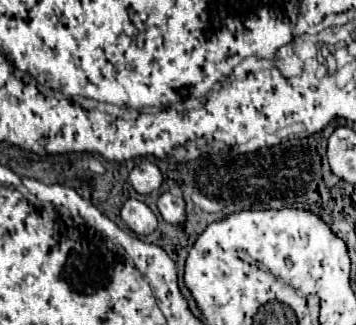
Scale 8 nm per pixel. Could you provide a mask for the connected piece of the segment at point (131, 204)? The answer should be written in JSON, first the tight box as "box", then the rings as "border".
{"box":[121,200,157,236],"border":[[[127,200],[125,206],[121,208],[121,220],[127,224],[129,230],[133,230],[139,236],[147,236],[155,232],[157,228],[157,218],[151,212],[151,208],[139,200]]]}

